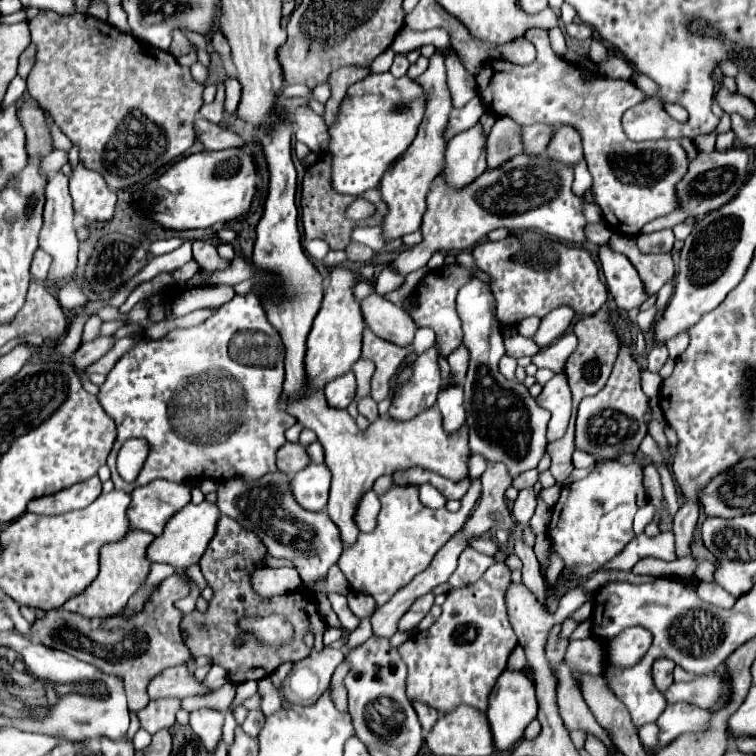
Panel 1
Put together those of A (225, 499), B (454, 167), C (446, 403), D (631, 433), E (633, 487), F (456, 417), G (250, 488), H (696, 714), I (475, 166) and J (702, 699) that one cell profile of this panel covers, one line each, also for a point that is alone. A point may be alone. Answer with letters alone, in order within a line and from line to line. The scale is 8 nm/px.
A G
B I
C F
D
E
H
J

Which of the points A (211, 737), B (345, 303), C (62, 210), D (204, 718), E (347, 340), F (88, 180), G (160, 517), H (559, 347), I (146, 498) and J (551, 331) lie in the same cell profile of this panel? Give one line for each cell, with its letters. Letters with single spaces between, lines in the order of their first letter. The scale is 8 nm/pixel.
A D
B E
C
F
G I
H
J

